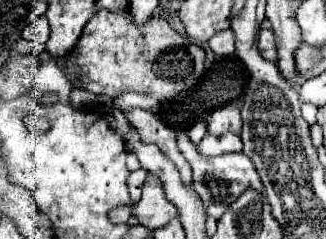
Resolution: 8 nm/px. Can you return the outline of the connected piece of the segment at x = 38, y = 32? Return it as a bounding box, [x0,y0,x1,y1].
[22,17,50,43]

